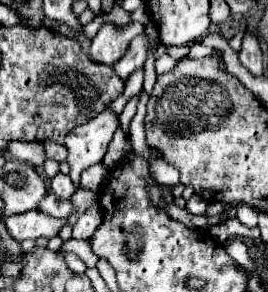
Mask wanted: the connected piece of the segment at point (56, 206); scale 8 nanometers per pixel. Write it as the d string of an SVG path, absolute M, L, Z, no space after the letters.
M51 191L39 201L39 207L37 207L39 211L45 211L47 215L51 215L51 217L67 217L71 211L73 211L73 207L71 207L71 201L61 201L61 199L57 199L55 195L51 195Z

